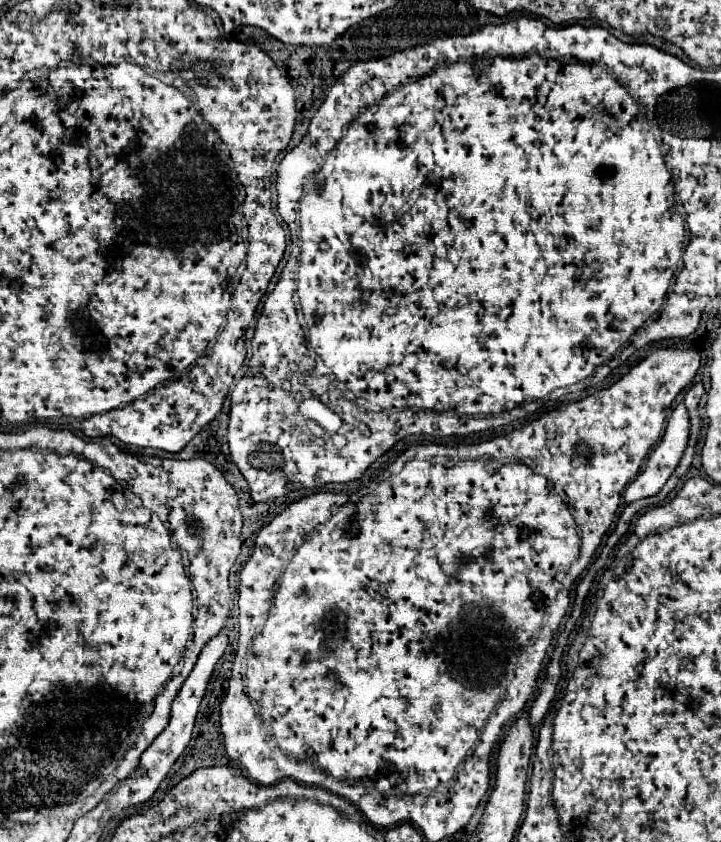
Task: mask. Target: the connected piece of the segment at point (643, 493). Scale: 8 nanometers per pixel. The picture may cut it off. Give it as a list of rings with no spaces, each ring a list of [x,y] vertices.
[[[678,403],[676,409],[674,409],[674,413],[670,415],[670,419],[668,419],[668,423],[666,423],[666,431],[664,431],[662,439],[660,439],[658,445],[654,445],[654,449],[650,451],[644,471],[626,487],[626,491],[624,491],[624,501],[626,501],[626,503],[634,503],[634,501],[638,501],[638,499],[652,497],[652,495],[658,495],[658,493],[660,493],[662,485],[666,485],[666,481],[670,479],[670,475],[672,475],[674,469],[678,467],[678,461],[682,459],[682,453],[684,453],[684,449],[686,449],[688,437],[690,437],[690,419],[688,419],[688,413],[686,413],[684,403]]]

